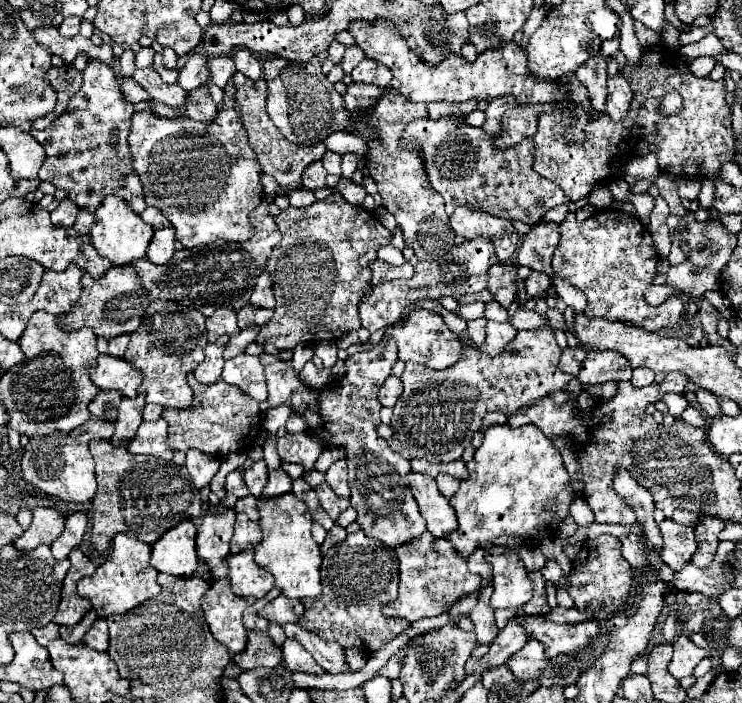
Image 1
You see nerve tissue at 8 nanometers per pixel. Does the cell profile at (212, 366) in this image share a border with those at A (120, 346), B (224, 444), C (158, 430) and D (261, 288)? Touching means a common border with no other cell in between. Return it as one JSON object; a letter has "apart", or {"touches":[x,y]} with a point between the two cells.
{"A":"apart","B":{"touches":[200,381]},"C":"apart","D":"apart"}

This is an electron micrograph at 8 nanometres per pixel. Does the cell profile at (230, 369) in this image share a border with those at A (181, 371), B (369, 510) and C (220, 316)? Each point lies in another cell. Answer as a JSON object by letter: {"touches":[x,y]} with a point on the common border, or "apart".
{"A":"apart","B":{"touches":[264,377]},"C":"apart"}

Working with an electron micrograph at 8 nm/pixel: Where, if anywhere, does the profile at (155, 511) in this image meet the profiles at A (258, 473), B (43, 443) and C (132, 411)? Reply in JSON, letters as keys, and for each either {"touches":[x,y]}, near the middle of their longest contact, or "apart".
{"A":"apart","B":{"touches":[93,464]},"C":{"touches":[118,444]}}

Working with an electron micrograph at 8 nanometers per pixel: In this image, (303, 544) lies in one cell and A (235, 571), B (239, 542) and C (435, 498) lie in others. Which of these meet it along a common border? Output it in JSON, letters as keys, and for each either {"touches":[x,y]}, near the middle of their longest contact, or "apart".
{"A":{"touches":[263,567]},"B":{"touches":[261,533]},"C":"apart"}

